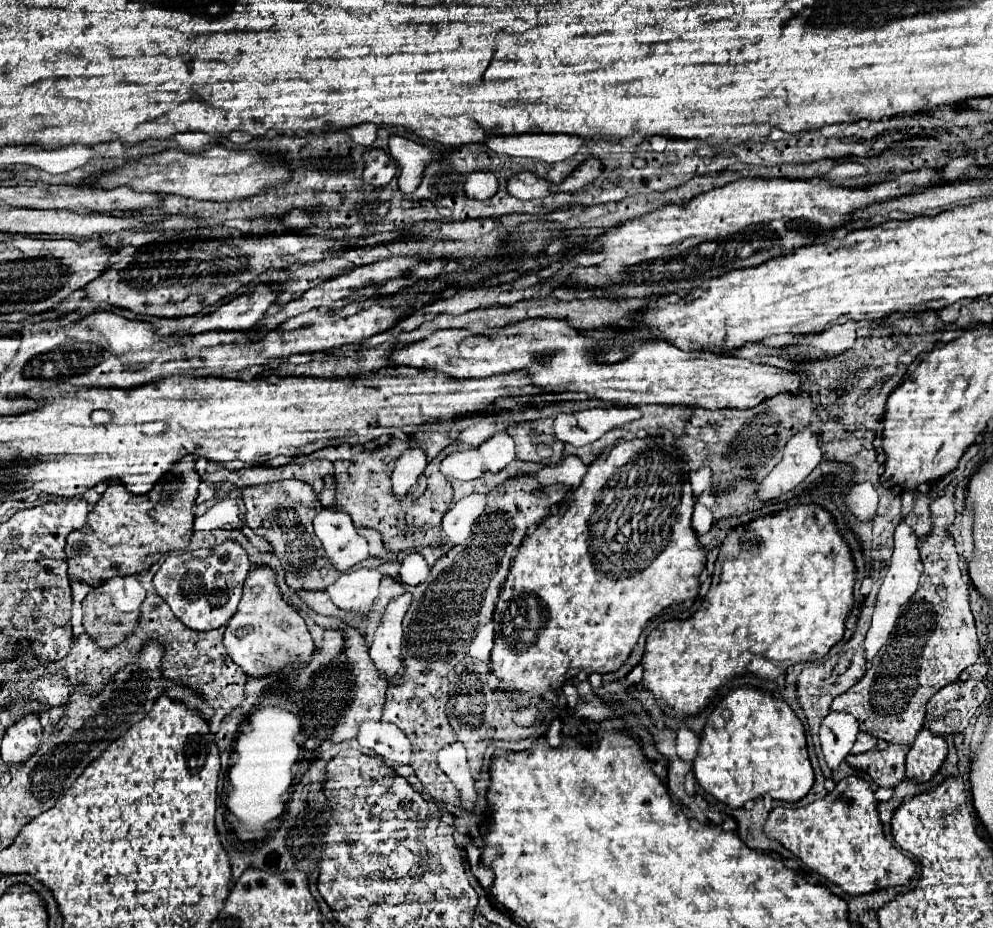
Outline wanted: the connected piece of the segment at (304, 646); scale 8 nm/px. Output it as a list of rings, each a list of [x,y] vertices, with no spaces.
[[[251,565],[243,585],[243,597],[235,615],[229,619],[223,639],[229,657],[251,677],[263,677],[283,669],[289,663],[309,663],[315,649],[303,617],[283,599],[277,585],[277,573],[269,565]]]

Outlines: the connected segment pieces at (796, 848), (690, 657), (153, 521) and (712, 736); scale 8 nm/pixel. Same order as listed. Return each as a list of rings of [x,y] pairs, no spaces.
[[[855,775],[841,779],[833,791],[805,807],[773,807],[765,833],[783,843],[809,869],[841,885],[849,895],[905,885],[915,873],[915,863],[885,839],[871,785]]]
[[[793,505],[787,507],[779,513],[773,515],[763,515],[757,517],[749,523],[737,525],[735,529],[729,531],[727,539],[723,541],[721,549],[719,549],[719,557],[715,563],[715,571],[713,571],[713,581],[711,581],[711,589],[707,593],[707,597],[703,599],[701,607],[695,611],[693,617],[679,621],[679,619],[671,619],[671,621],[663,621],[657,629],[653,629],[647,637],[647,645],[645,645],[645,653],[641,659],[641,665],[645,669],[643,673],[643,685],[655,695],[655,699],[659,703],[667,703],[667,705],[659,705],[665,713],[673,715],[673,717],[687,717],[687,715],[695,715],[701,709],[707,707],[707,703],[713,699],[713,695],[717,693],[719,687],[723,687],[733,675],[741,675],[741,673],[755,673],[759,677],[765,679],[777,679],[779,675],[783,675],[787,671],[787,667],[799,663],[799,661],[817,661],[823,659],[829,649],[839,643],[843,639],[843,631],[845,631],[845,619],[851,613],[853,607],[853,585],[855,585],[855,577],[857,577],[857,569],[851,557],[851,549],[845,543],[845,539],[841,537],[837,523],[833,519],[833,515],[819,507],[819,505]]]
[[[189,453],[145,495],[129,493],[119,481],[111,481],[107,491],[89,511],[87,527],[75,529],[67,537],[67,565],[71,579],[89,585],[123,575],[137,575],[159,561],[161,555],[185,549],[193,537],[195,499],[201,477],[195,471],[195,457]]]
[[[743,685],[731,689],[719,701],[705,723],[699,741],[699,751],[693,761],[693,773],[697,777],[697,783],[707,793],[711,793],[717,801],[727,803],[729,807],[743,807],[745,801],[763,797],[765,793],[769,793],[777,801],[799,801],[809,793],[813,785],[813,769],[807,755],[803,723],[783,699],[775,699],[771,693],[759,687]]]

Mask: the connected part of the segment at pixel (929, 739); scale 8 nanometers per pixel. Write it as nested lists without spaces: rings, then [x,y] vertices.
[[[923,727],[907,753],[905,773],[915,781],[927,781],[935,775],[945,757],[947,757],[945,737],[937,737]]]

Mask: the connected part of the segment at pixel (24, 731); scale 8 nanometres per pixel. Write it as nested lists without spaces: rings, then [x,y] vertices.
[[[37,713],[23,715],[15,725],[5,731],[1,741],[1,759],[5,763],[27,761],[41,743],[41,721]]]

